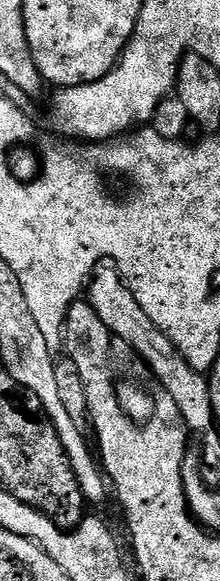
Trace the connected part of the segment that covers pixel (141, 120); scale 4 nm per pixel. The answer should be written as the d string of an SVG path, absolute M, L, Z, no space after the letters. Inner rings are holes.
M129 43L117 61L116 67L98 82L83 84L72 88L56 88L50 104L50 120L57 135L68 140L103 142L115 136L123 135L130 129L149 123L154 112L175 87L177 68L183 57L180 52L136 52Z

